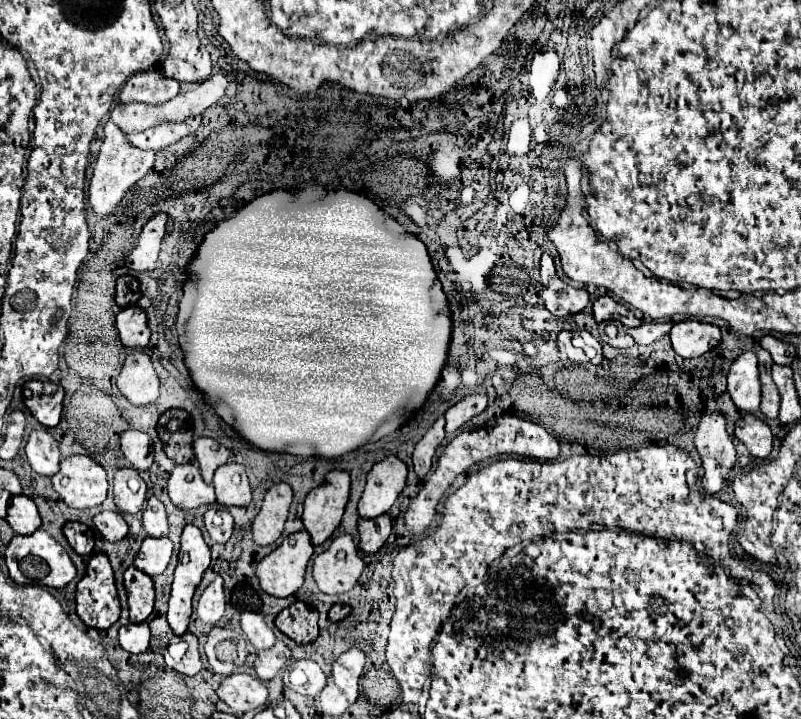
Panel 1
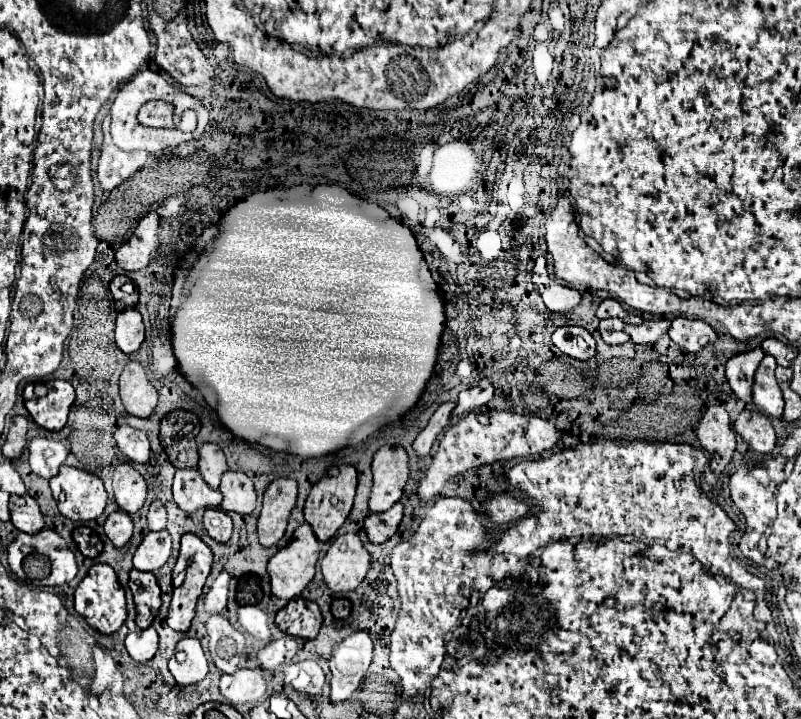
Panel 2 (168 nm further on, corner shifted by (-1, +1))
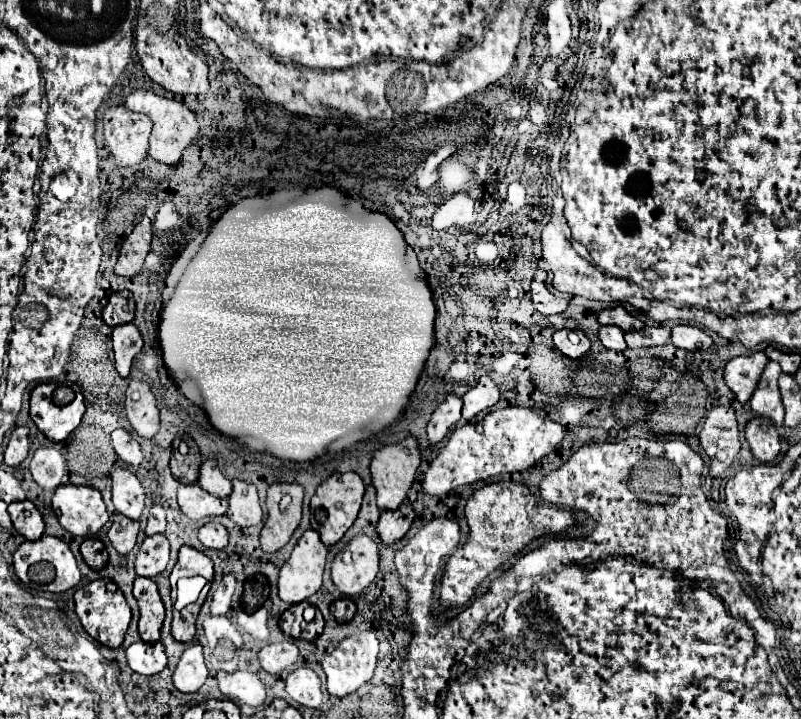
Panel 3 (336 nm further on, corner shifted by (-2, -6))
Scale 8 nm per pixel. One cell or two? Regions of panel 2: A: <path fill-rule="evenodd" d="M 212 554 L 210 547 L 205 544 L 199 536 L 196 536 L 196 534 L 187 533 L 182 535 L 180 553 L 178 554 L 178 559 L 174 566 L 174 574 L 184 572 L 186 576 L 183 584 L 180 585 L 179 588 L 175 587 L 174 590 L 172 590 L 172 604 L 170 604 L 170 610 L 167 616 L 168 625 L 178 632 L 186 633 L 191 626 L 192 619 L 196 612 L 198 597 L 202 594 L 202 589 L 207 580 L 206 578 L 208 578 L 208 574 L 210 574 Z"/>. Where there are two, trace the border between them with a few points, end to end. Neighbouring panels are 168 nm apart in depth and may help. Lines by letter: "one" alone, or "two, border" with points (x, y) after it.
A: one

